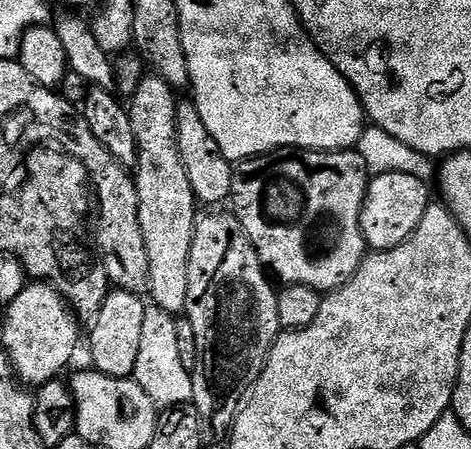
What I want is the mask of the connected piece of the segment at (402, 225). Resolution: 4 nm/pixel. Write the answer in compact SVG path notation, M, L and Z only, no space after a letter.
M403 172L370 177L365 203L361 209L361 235L365 237L366 247L373 252L390 250L409 239L415 228L419 228L431 205L429 189L423 180L415 180L415 176L403 176Z

